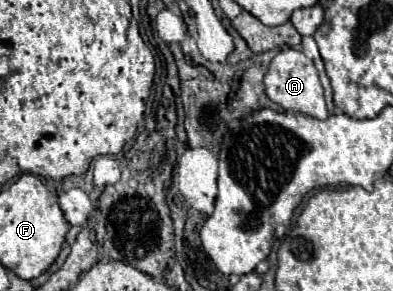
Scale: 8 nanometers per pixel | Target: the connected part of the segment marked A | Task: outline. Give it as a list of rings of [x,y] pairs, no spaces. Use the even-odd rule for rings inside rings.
[[[283,47],[273,57],[273,61],[271,61],[269,69],[267,69],[267,75],[265,75],[265,93],[273,103],[281,105],[285,111],[307,113],[307,115],[311,115],[315,119],[327,119],[329,117],[317,69],[315,69],[313,61],[309,57],[305,57],[297,49]]]

